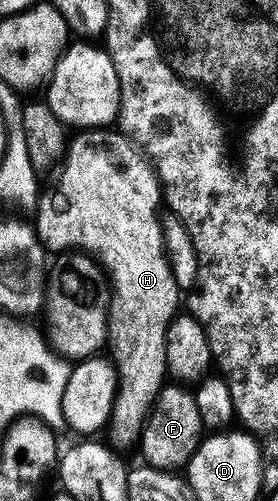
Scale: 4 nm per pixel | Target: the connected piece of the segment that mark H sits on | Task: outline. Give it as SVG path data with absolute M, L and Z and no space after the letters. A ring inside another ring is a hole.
M101 127L99 129L85 129L77 132L67 142L67 156L62 162L62 168L59 170L60 174L60 193L64 196L64 210L60 213L60 218L47 217L46 214L37 212L35 214L36 221L34 220L34 228L39 236L41 245L48 247L53 245L54 248L60 249L56 251L76 251L83 250L83 252L91 255L102 266L103 272L106 274L107 280L110 282L110 300L108 303L108 340L106 342L107 352L110 354L110 360L116 367L116 398L112 404L112 414L108 417L108 424L106 426L106 434L110 440L111 448L116 451L120 449L128 449L137 444L140 440L140 436L144 433L144 425L148 422L148 415L152 411L152 404L156 402L156 396L160 394L160 390L164 388L166 384L166 378L168 377L168 364L166 363L166 331L168 325L172 322L173 317L177 316L179 307L182 305L182 290L176 286L176 280L174 275L170 271L170 263L168 257L164 253L164 231L162 228L162 186L159 177L156 175L155 169L152 168L147 157L137 146L133 145L123 132L115 131L108 127Z

